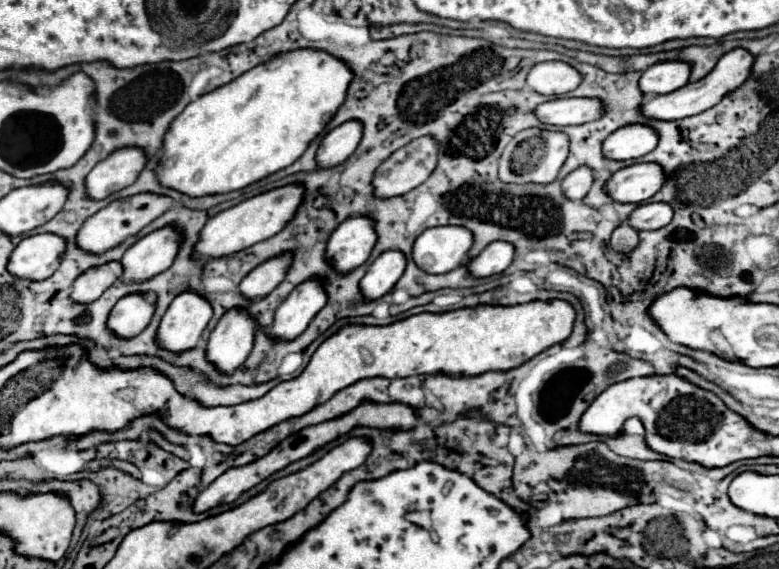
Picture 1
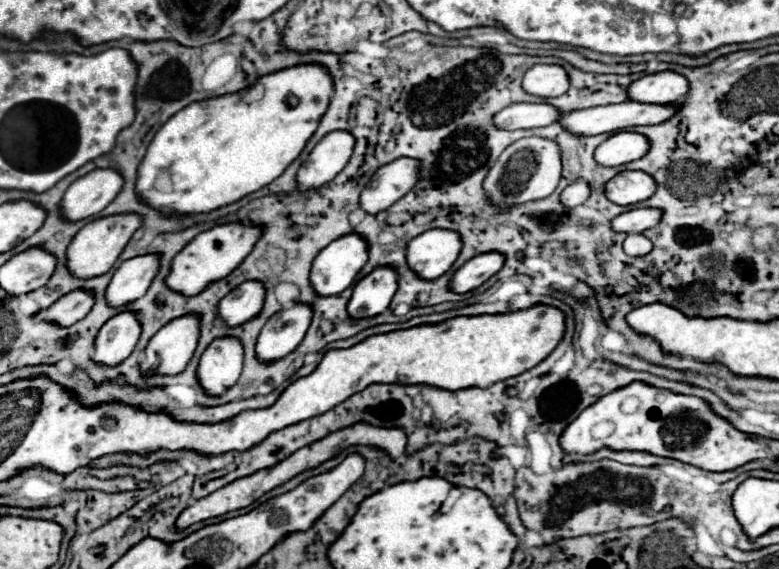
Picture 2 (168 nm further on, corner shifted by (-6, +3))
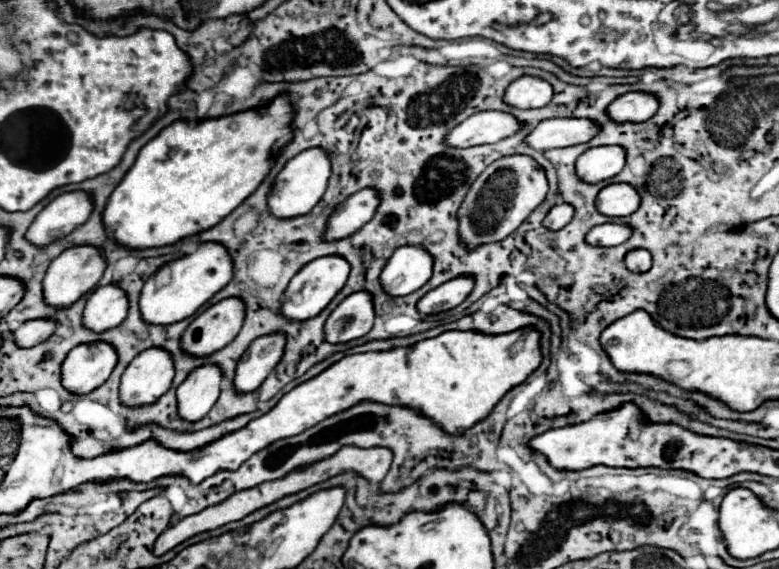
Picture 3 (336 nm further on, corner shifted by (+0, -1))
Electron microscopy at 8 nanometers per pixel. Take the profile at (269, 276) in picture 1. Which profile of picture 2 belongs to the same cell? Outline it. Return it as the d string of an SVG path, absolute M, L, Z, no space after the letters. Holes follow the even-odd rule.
M244 281L218 303L218 315L230 327L242 325L244 321L260 313L264 305L264 295L264 283Z

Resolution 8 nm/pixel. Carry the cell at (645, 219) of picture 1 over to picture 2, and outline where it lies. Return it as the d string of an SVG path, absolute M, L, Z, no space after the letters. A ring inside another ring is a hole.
M638 207L638 209L632 209L632 211L618 215L612 221L612 229L622 231L622 233L642 233L650 227L656 227L656 223L660 223L660 219L662 219L660 209Z

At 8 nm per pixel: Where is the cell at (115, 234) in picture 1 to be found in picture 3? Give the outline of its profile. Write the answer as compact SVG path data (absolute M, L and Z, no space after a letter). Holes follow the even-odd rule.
M78 245L72 249L66 249L62 255L58 255L48 271L46 277L42 281L42 295L44 295L44 303L56 309L66 309L72 303L76 303L84 293L88 293L92 287L96 287L96 283L100 281L102 273L106 269L104 257L100 253L100 249L90 247L90 245Z

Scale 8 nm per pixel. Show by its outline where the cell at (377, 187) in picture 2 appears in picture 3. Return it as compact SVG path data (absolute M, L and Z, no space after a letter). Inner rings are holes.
M362 189L354 193L334 209L322 237L326 241L338 241L354 235L354 231L358 231L372 219L374 211L378 209L378 203L380 199L374 189Z

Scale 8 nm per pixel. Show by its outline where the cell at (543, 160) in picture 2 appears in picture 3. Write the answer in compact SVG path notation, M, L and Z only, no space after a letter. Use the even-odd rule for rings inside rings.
M512 155L494 161L478 175L458 209L460 243L464 243L468 249L474 249L486 243L498 243L506 239L544 201L546 193L548 181L544 169L532 157Z

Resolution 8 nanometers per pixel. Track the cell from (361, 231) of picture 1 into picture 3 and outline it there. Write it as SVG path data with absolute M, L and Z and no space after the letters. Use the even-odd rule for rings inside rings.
M328 255L328 257L310 261L292 277L292 281L284 293L280 313L290 321L306 321L310 317L316 317L344 287L348 273L350 273L350 265L342 257L336 257L336 255Z

